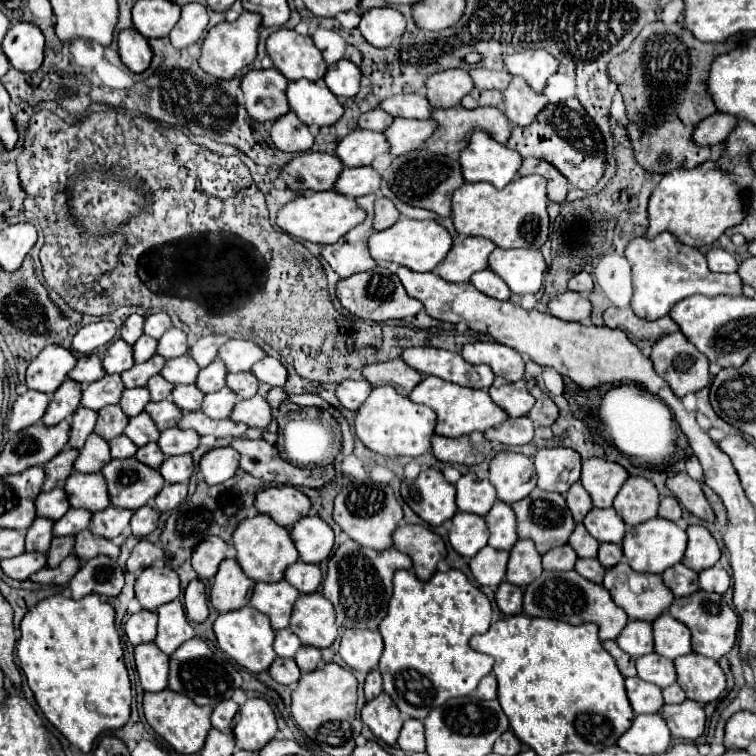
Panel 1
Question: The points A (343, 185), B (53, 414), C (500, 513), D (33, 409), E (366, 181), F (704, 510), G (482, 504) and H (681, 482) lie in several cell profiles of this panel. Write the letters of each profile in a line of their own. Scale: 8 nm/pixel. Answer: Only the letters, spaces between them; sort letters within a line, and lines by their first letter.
A E
B
C
D
F H
G

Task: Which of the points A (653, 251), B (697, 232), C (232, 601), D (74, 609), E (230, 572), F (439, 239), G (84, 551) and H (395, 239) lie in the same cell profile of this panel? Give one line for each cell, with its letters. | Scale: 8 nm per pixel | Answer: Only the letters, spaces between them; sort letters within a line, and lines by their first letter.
A
B
C E
D
F H
G

